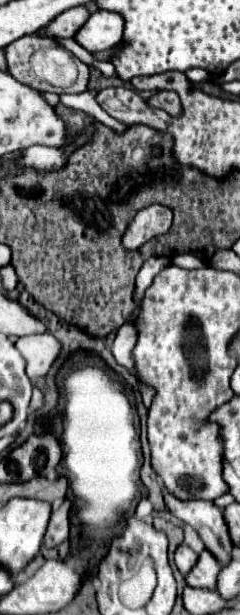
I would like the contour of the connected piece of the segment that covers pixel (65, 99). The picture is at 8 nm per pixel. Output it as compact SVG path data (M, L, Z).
M88 90L84 94L64 94L60 96L62 104L66 104L68 108L74 108L74 110L84 110L86 114L94 116L98 122L104 122L104 126L112 128L116 134L124 134L128 130L128 126L116 118L112 118L110 114L102 112L98 102L96 102L96 92L94 90Z

